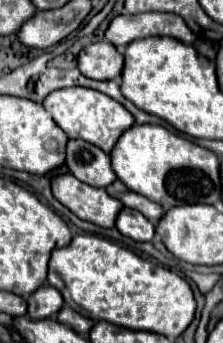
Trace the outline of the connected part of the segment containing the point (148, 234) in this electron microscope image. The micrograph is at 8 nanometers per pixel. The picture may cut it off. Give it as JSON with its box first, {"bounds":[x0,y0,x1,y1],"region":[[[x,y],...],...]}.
{"bounds":[115,207,155,241],"region":[[[123,207],[119,211],[115,227],[119,229],[121,235],[125,235],[133,241],[151,241],[151,237],[155,235],[153,223],[149,223],[149,219],[143,217],[139,211],[131,211],[127,207]]]}

